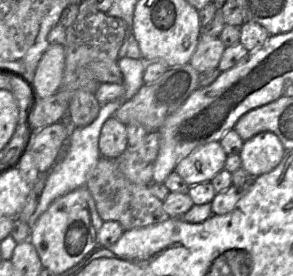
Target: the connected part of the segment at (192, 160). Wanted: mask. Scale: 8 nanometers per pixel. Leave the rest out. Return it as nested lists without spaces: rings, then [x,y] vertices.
[[[219,141],[210,142],[183,157],[174,172],[189,186],[209,182],[224,169],[227,156]]]

